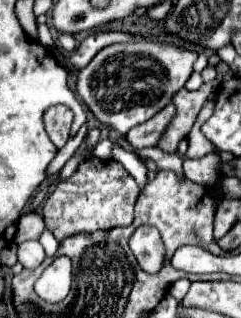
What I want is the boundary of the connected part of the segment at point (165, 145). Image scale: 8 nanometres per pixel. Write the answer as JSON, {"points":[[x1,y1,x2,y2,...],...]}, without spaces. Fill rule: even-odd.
{"points":[[213,80,203,83,201,89,195,91,179,89,179,93,175,93,175,101,171,101,171,103,177,107,177,113,175,113,175,119,171,119,171,125,167,125,163,137,159,139,157,149,165,151,165,153,177,153,179,141,183,141,189,135,203,103,206,102,210,93,219,87,220,84,217,82,219,81]]}

